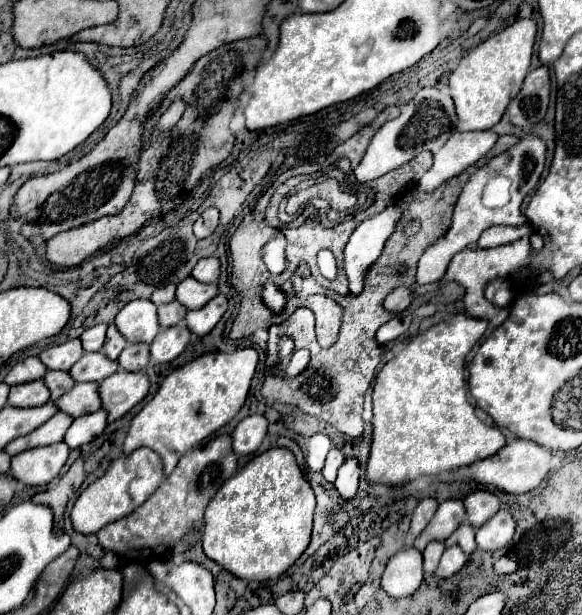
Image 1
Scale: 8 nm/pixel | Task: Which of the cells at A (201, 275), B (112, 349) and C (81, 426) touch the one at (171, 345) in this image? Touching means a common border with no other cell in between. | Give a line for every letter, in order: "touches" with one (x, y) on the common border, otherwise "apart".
A: apart
B: apart
C: apart

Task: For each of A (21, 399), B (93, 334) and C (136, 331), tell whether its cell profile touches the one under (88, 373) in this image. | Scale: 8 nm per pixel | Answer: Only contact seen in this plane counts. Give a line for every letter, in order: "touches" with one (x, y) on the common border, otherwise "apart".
A: apart
B: touches (92, 351)
C: apart

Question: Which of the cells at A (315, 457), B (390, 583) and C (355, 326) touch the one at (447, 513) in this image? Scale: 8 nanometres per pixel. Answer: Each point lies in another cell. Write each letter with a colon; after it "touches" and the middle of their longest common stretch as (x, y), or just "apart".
A: apart
B: touches (414, 548)
C: apart

